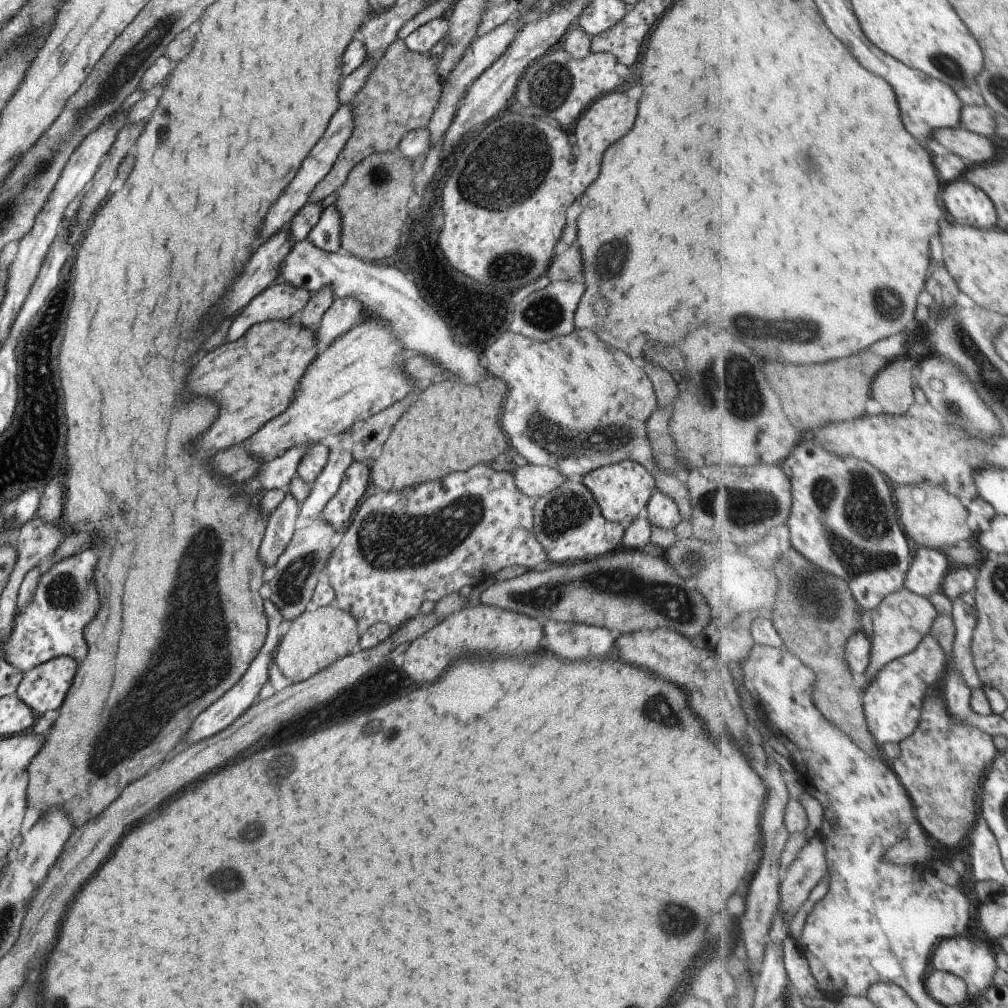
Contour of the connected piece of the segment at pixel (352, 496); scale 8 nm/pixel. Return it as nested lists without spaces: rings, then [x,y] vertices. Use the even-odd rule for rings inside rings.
[[[353,460],[350,466],[345,470],[343,477],[341,478],[338,490],[327,500],[323,509],[319,512],[320,518],[327,524],[337,530],[341,529],[344,522],[352,517],[351,512],[357,508],[357,504],[361,502],[361,497],[367,488],[369,482],[369,468]]]

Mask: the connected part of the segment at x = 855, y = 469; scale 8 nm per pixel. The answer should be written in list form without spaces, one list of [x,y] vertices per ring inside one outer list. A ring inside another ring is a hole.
[[[808,437],[801,441],[801,446],[797,446],[797,450],[781,466],[785,474],[789,475],[793,494],[791,514],[786,525],[790,548],[805,554],[813,566],[821,566],[821,570],[827,574],[843,578],[851,586],[855,600],[864,610],[874,611],[881,606],[885,597],[901,590],[917,556],[917,548],[901,524],[893,482],[889,482],[889,478],[885,478],[870,462],[859,460],[855,456],[837,456]]]

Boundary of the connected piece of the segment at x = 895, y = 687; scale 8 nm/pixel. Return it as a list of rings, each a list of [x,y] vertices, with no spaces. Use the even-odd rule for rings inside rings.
[[[931,634],[923,638],[917,650],[889,662],[883,670],[877,672],[877,678],[865,690],[864,710],[869,722],[869,730],[875,736],[875,742],[880,747],[885,742],[900,743],[909,738],[922,719],[922,710],[929,688],[943,679],[946,670],[948,655],[939,640]]]

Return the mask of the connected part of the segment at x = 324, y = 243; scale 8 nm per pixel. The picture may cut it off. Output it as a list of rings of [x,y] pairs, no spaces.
[[[325,204],[318,222],[308,231],[306,242],[325,253],[335,253],[340,249],[338,235],[340,217],[333,204]]]

